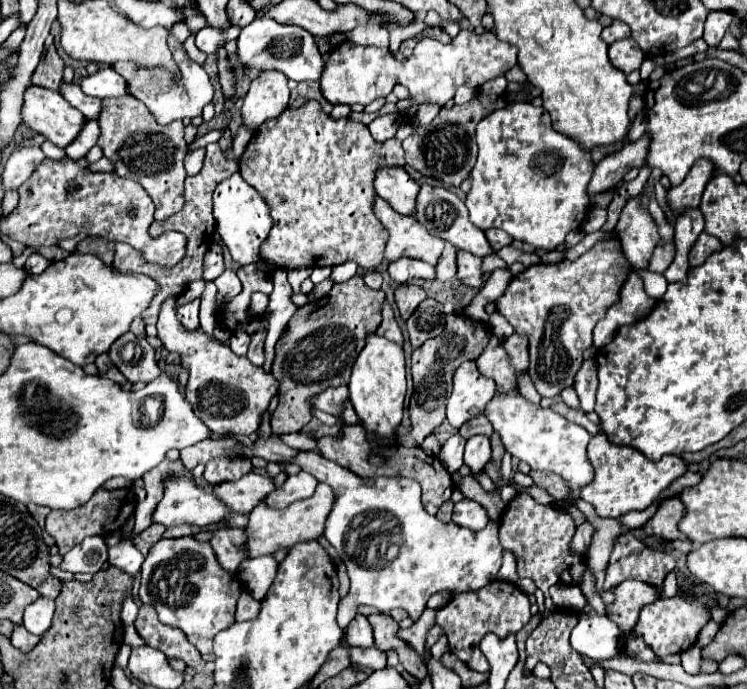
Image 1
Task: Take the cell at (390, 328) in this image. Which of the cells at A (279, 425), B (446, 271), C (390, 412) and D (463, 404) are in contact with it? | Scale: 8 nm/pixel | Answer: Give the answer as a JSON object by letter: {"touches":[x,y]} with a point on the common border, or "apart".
{"A":{"touches":[381,315]},"B":"apart","C":{"touches":[388,338]},"D":"apart"}

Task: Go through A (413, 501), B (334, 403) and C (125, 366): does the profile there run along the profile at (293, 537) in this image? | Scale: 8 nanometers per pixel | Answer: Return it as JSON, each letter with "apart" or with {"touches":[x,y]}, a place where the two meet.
{"A":{"touches":[332,504]},"B":"apart","C":"apart"}

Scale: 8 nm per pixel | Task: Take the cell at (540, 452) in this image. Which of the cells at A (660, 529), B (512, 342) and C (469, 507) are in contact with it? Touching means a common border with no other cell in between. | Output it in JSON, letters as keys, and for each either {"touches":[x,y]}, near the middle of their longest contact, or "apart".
{"A":"apart","B":{"touches":[509,358]},"C":"apart"}

